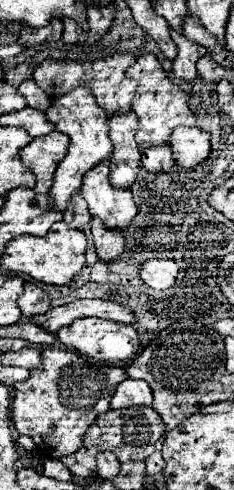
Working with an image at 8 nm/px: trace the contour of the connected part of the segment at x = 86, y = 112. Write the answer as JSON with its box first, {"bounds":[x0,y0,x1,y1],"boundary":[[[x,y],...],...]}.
{"bounds":[47,86,113,210],"boundary":[[[79,86],[51,102],[47,108],[47,118],[55,124],[55,130],[67,134],[71,138],[69,142],[69,154],[61,160],[57,172],[55,172],[55,182],[49,190],[49,196],[53,200],[53,208],[65,210],[67,204],[71,202],[71,196],[81,190],[81,182],[87,170],[91,170],[95,164],[99,164],[105,158],[111,158],[113,154],[113,144],[109,140],[109,128],[107,128],[107,114],[103,108],[97,106],[97,100],[91,96],[91,88]]]}

